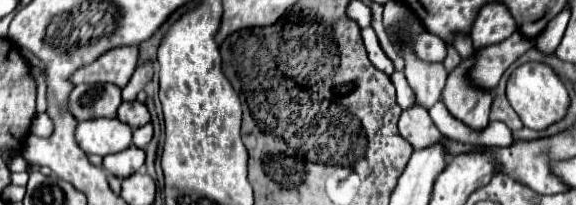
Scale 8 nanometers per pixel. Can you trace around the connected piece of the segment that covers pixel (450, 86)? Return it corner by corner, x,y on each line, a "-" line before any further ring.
474,58
462,60
462,64
448,74
448,84
444,86
442,102
446,104
448,112
456,120
480,132
488,126
492,94
478,90
468,82
468,70
472,64
474,64

